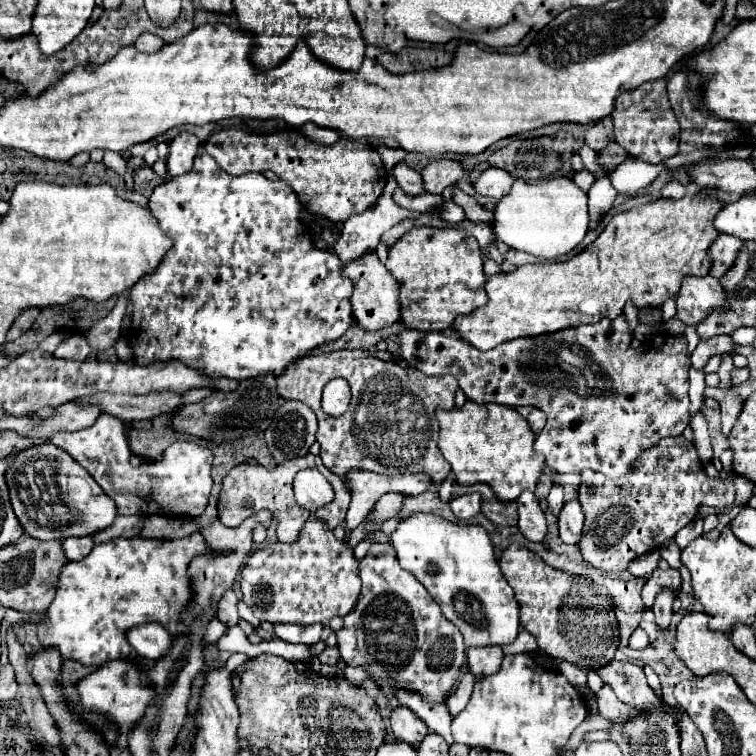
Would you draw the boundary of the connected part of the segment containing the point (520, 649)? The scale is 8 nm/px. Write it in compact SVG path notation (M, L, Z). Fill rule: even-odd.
M521 629L519 635L517 635L517 639L513 643L509 643L509 645L503 647L503 653L505 655L515 655L515 653L529 653L529 651L535 651L535 649L537 649L535 637L529 631Z

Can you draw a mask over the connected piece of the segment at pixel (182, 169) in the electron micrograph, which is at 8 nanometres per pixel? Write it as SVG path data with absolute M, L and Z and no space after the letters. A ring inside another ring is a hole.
M181 131L169 143L169 157L167 157L167 173L169 173L169 177L189 173L197 153L199 153L199 139L189 131Z

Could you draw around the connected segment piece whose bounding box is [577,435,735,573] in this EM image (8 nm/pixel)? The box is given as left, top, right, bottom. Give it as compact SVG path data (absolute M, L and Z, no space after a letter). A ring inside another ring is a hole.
M683 435L667 437L643 453L643 457L637 463L635 475L621 479L602 476L592 485L581 483L578 501L585 509L585 529L581 541L577 543L577 549L583 555L583 559L595 569L621 573L635 557L659 549L667 539L675 537L679 529L689 525L697 515L699 505L727 507L733 503L733 497L735 497L735 487L731 481L713 481L705 475L693 441L687 441Z

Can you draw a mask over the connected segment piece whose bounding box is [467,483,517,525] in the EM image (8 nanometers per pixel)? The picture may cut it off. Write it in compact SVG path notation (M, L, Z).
M475 483L467 487L467 491L479 491L483 497L483 513L495 525L515 525L517 523L517 503L497 501L495 493L485 483Z

